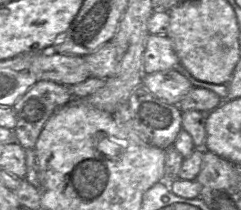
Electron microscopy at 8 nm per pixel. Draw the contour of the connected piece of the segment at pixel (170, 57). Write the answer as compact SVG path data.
M149 35L144 55L143 74L179 69L180 62L167 35Z

